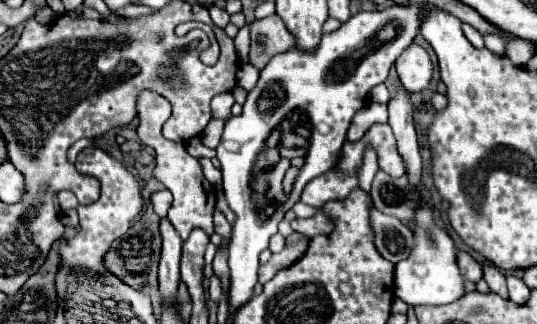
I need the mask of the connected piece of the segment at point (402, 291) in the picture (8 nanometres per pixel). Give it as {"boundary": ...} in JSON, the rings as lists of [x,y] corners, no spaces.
{"boundary":[[[424,202],[416,214],[416,246],[412,248],[408,260],[396,264],[394,272],[394,294],[404,300],[410,306],[420,306],[420,304],[448,304],[460,298],[464,294],[464,276],[460,274],[456,266],[456,248],[452,238],[434,224],[432,220],[432,206]]]}

